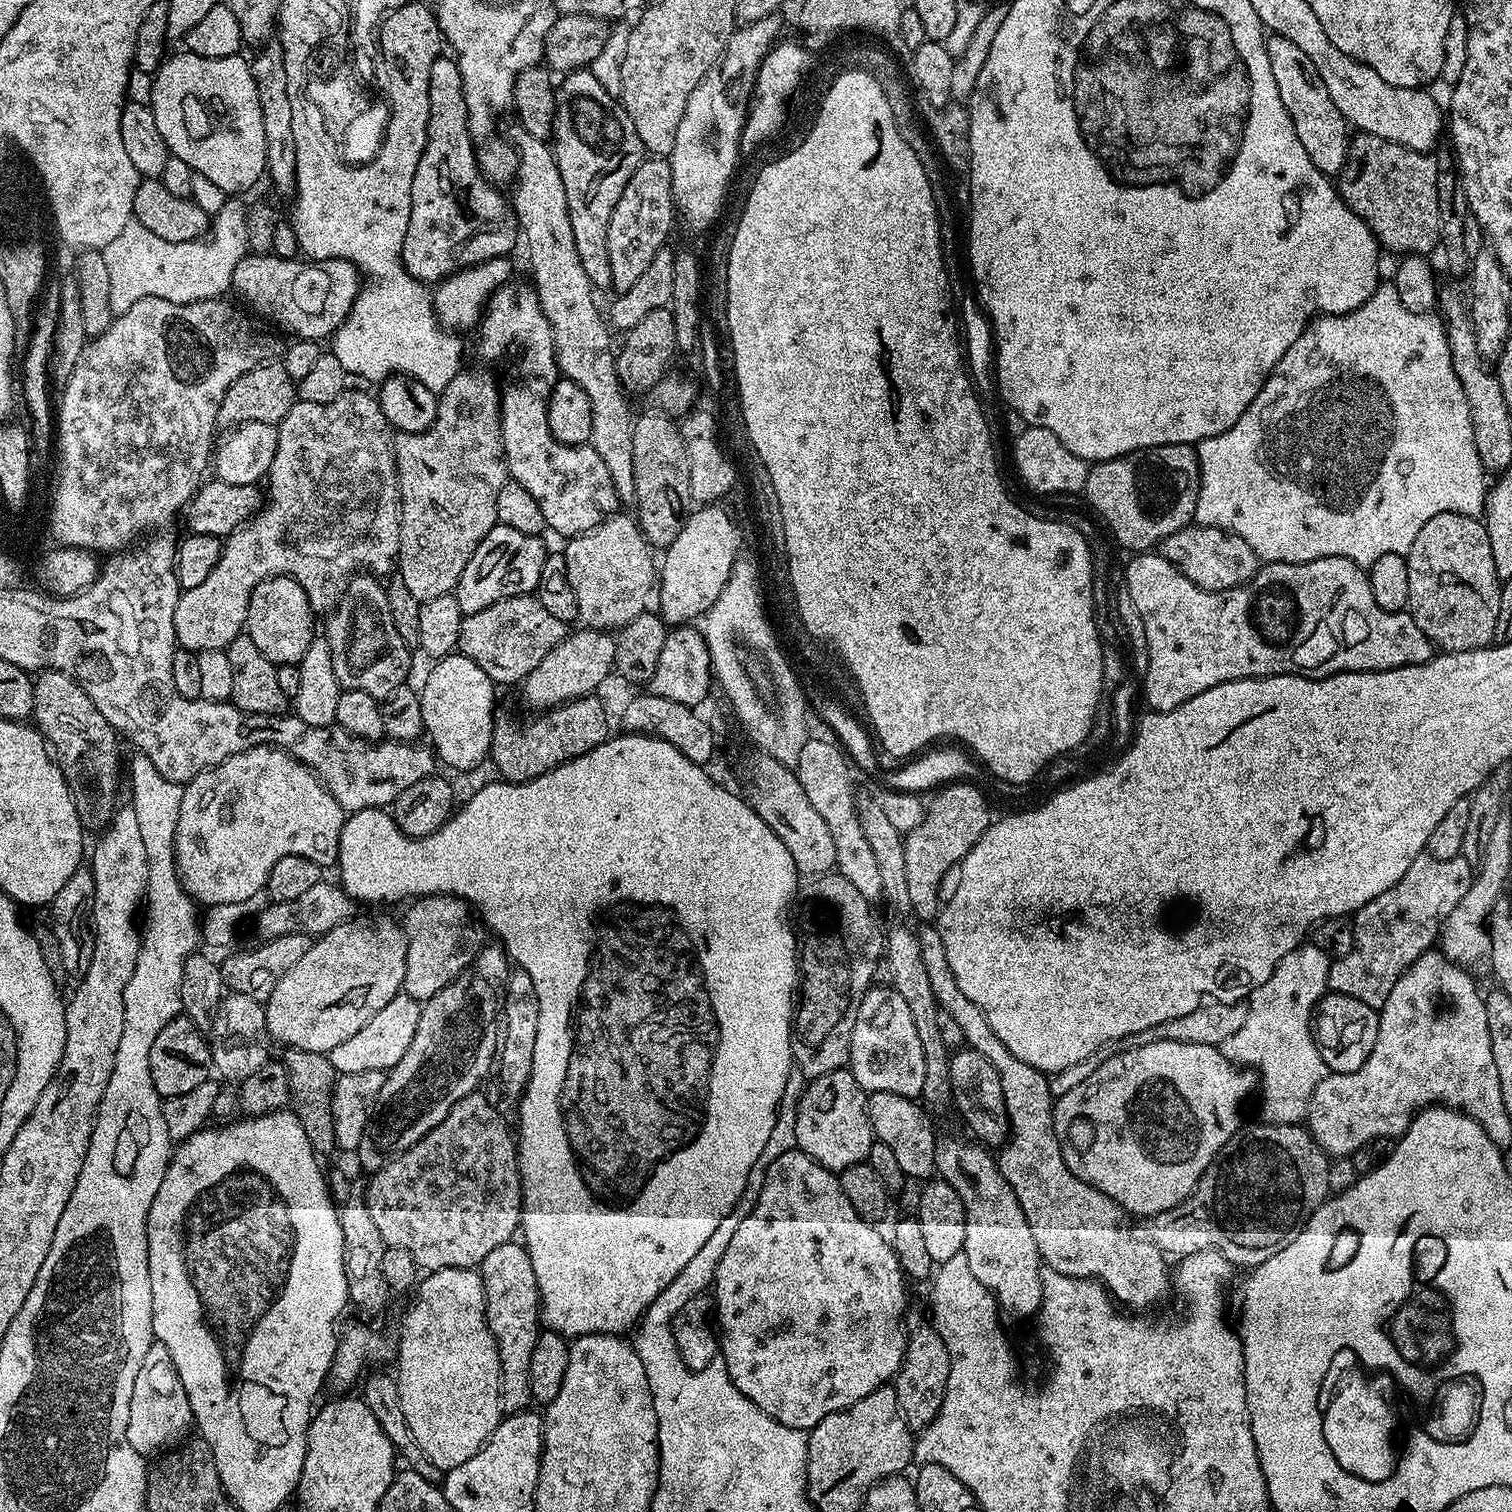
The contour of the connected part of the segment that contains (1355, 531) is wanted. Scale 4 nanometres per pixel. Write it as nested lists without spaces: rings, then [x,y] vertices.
[[[1382,282],[1376,287],[1376,293],[1362,306],[1341,316],[1320,314],[1305,328],[1304,332],[1282,354],[1278,366],[1268,375],[1268,381],[1258,390],[1254,402],[1226,430],[1217,436],[1211,436],[1195,445],[1196,457],[1200,463],[1200,489],[1194,517],[1197,525],[1205,528],[1222,528],[1232,532],[1261,560],[1270,564],[1305,564],[1318,558],[1345,556],[1355,564],[1370,566],[1382,558],[1382,554],[1398,554],[1407,557],[1418,530],[1434,518],[1434,514],[1466,514],[1477,518],[1484,515],[1484,497],[1486,495],[1486,473],[1478,458],[1478,446],[1474,446],[1474,430],[1470,418],[1470,406],[1466,406],[1466,394],[1462,394],[1462,382],[1454,372],[1452,355],[1448,345],[1446,325],[1439,315],[1427,312],[1414,314],[1402,306],[1398,298],[1395,283]]]

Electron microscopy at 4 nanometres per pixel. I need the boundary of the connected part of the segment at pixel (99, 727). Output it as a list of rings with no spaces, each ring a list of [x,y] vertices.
[[[45,670],[39,673],[32,689],[36,699],[35,727],[60,765],[81,824],[88,830],[107,828],[118,804],[116,791],[120,788],[120,778],[122,782],[121,741],[116,729],[110,726],[110,722],[106,722],[80,683],[64,672]]]

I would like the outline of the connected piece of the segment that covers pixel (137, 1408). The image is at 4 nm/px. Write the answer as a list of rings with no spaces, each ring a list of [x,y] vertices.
[[[154,1342],[150,1350],[146,1350],[146,1358],[142,1358],[142,1370],[138,1370],[138,1378],[134,1378],[126,1438],[130,1438],[130,1446],[134,1446],[140,1456],[148,1458],[151,1452],[160,1454],[187,1441],[193,1428],[190,1398],[186,1398],[186,1386],[182,1386],[178,1378],[174,1358],[170,1358],[170,1350],[166,1350],[166,1346]]]

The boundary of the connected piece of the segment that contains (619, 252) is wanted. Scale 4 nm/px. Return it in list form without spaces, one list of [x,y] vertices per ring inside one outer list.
[[[645,158],[630,174],[630,182],[622,190],[622,198],[618,198],[618,206],[614,206],[614,214],[610,214],[610,226],[606,230],[606,250],[610,253],[610,278],[612,288],[617,293],[630,290],[638,277],[650,266],[654,254],[669,243],[668,235],[672,232],[672,216],[674,220],[674,205],[672,203],[672,171],[664,158]]]

